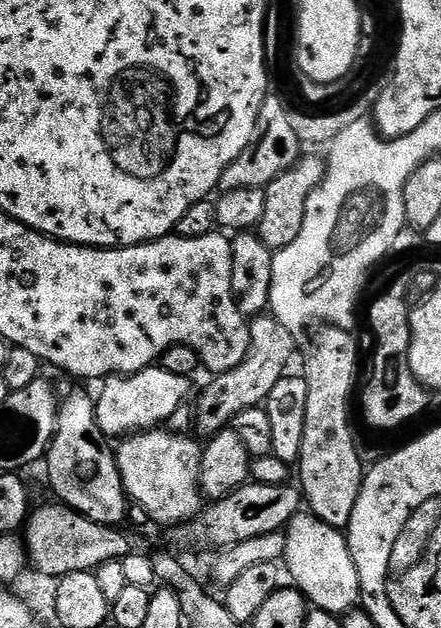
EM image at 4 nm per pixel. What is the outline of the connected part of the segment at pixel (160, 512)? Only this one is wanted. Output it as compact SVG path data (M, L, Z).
M160 427L118 442L117 460L123 488L134 504L145 507L152 522L176 527L190 521L201 511L205 501L199 487L203 451L200 442L195 442L193 438L186 433L173 433Z

